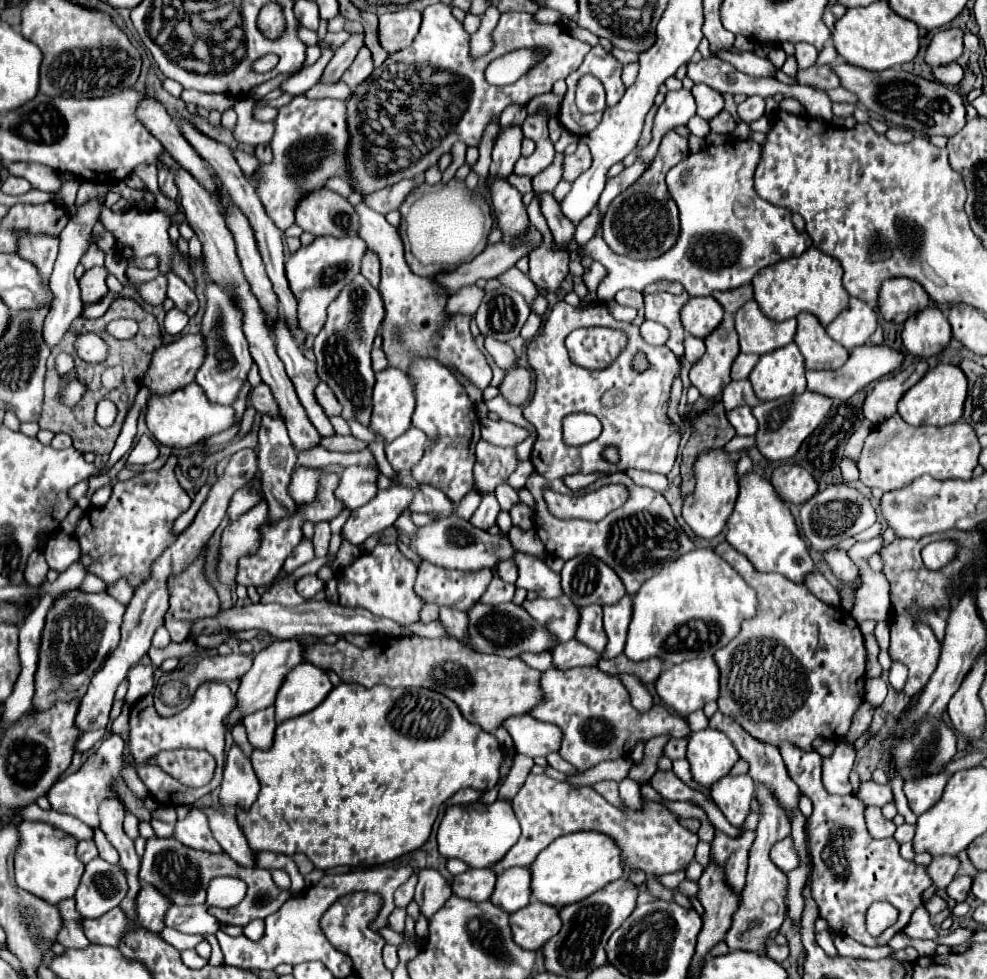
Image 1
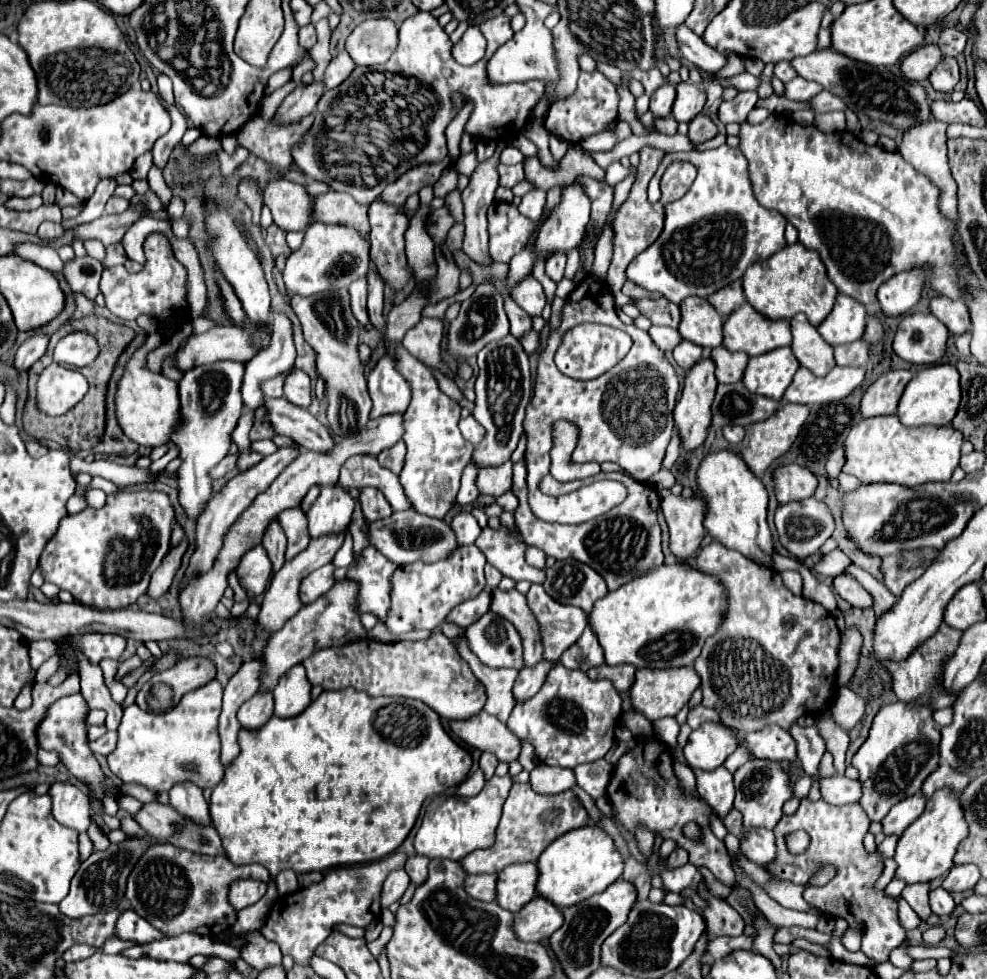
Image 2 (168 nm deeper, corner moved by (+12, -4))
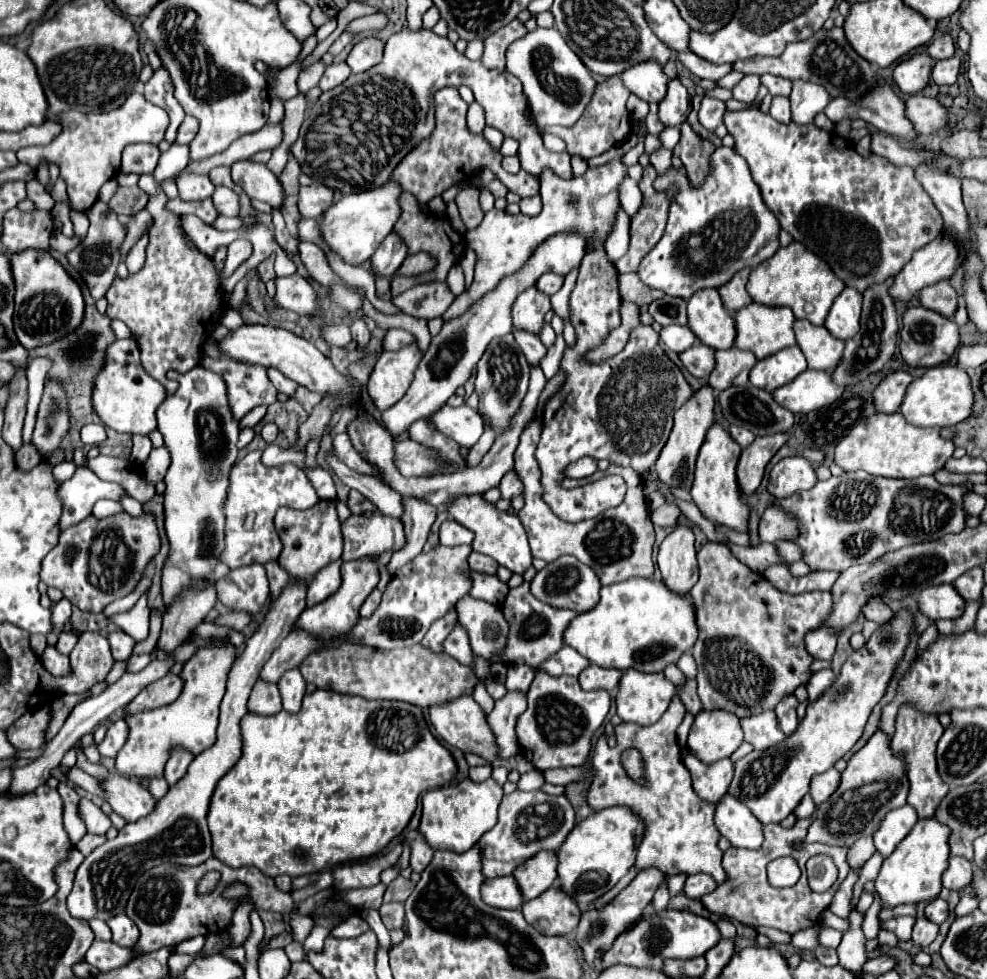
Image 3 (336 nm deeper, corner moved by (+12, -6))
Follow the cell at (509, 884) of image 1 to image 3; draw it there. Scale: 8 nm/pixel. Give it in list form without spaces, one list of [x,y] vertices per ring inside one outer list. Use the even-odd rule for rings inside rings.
[[[539,851],[529,859],[529,863],[523,863],[513,873],[525,899],[535,899],[543,891],[547,891],[557,881],[557,853],[555,851]]]

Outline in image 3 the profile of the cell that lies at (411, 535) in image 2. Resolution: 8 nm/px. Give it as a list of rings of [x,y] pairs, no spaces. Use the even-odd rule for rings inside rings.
[[[377,513],[371,517],[351,515],[341,523],[341,533],[345,543],[343,561],[353,561],[365,555],[381,555],[387,549],[397,551],[401,549],[401,543],[405,543],[403,523]]]

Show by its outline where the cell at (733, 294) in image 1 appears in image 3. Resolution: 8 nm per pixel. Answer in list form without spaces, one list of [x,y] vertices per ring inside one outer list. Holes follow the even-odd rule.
[[[745,267],[741,271],[737,271],[737,275],[733,275],[733,279],[729,283],[725,283],[725,287],[719,289],[721,293],[721,299],[725,303],[725,307],[729,311],[739,311],[741,307],[753,303],[753,299],[749,297],[749,293],[745,291],[745,285],[747,285],[747,279],[749,279],[749,273],[751,273],[751,267]]]

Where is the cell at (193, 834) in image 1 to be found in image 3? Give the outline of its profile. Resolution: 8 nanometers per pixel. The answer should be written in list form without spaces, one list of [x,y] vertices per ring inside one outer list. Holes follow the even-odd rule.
[[[111,771],[105,779],[97,779],[99,787],[105,793],[105,801],[111,805],[111,809],[121,815],[127,823],[137,821],[155,807],[155,799],[145,791],[137,779],[129,779],[119,775],[117,771]]]

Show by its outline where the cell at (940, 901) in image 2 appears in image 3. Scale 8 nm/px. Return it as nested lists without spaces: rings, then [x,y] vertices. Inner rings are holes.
[[[941,897],[929,901],[929,905],[925,907],[925,917],[927,917],[929,921],[937,923],[937,925],[941,925],[941,923],[947,919],[947,915],[949,915],[949,905],[947,905],[947,901],[941,899]]]

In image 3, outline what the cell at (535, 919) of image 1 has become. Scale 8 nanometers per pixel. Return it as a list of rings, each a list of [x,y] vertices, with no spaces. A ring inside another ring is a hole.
[[[553,885],[539,897],[527,901],[523,915],[543,935],[569,935],[581,919],[581,909],[569,893]]]

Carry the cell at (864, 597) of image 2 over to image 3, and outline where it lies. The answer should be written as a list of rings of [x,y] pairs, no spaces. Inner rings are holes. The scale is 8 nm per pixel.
[[[871,599],[867,605],[865,605],[865,611],[863,611],[865,619],[869,621],[875,621],[879,625],[885,625],[893,619],[893,611],[889,609],[887,603],[883,603],[881,599]]]

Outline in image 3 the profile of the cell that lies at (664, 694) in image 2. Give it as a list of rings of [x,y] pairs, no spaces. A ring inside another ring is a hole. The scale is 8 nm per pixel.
[[[625,671],[619,681],[619,691],[615,697],[617,715],[625,723],[637,725],[653,725],[661,719],[661,715],[669,707],[669,699],[675,695],[675,685],[663,673],[641,673],[641,671]]]

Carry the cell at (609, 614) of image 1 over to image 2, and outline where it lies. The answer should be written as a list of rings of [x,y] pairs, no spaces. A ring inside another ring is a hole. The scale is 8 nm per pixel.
[[[587,625],[581,639],[561,655],[559,663],[565,665],[567,669],[581,669],[581,671],[589,671],[591,667],[599,667],[605,663],[603,649],[591,625]]]

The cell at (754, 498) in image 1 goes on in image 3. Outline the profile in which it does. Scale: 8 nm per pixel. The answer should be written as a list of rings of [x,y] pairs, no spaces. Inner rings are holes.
[[[715,421],[707,435],[705,441],[699,449],[697,457],[697,469],[695,469],[695,481],[693,481],[693,501],[699,507],[699,511],[711,519],[713,523],[727,525],[731,529],[737,529],[741,533],[747,533],[747,519],[749,519],[749,507],[743,501],[743,495],[737,487],[737,477],[735,477],[735,465],[741,455],[741,447],[731,439],[729,431],[721,427],[719,421]]]

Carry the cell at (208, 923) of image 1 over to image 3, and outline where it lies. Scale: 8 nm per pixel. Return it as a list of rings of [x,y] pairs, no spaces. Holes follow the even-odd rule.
[[[115,915],[113,919],[107,921],[107,925],[111,929],[113,943],[121,947],[133,947],[133,943],[137,943],[137,927],[133,927],[127,915]]]

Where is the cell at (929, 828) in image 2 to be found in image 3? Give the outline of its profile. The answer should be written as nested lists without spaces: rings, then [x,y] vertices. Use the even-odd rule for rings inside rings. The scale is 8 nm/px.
[[[921,819],[911,829],[909,837],[905,837],[899,847],[883,861],[879,877],[875,879],[875,891],[883,901],[885,909],[893,909],[897,905],[931,901],[941,893],[941,875],[945,871],[949,859],[949,829],[945,829],[937,819]]]

